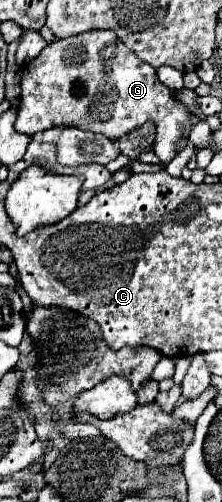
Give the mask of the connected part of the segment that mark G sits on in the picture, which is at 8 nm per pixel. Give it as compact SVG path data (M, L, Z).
M90 30L84 34L76 34L70 38L50 42L38 58L22 68L22 94L20 94L20 114L16 120L16 130L26 136L34 136L36 132L50 128L80 128L90 132L100 132L110 140L120 140L128 132L140 128L146 122L156 124L154 138L154 154L160 164L168 164L176 156L176 148L180 146L184 132L198 124L198 116L190 114L186 106L174 96L174 92L164 86L156 70L142 62L132 50L128 50L112 30Z

